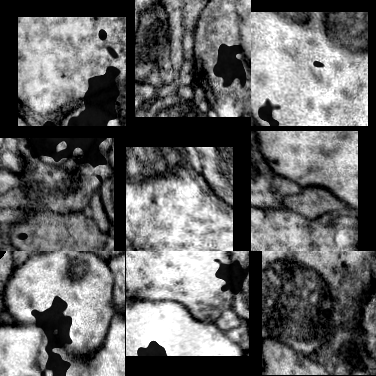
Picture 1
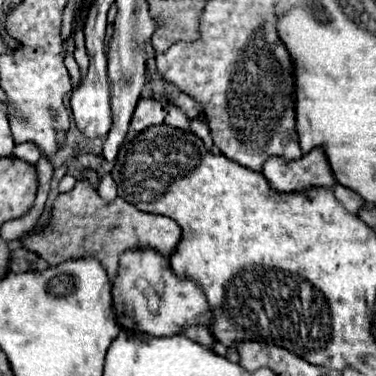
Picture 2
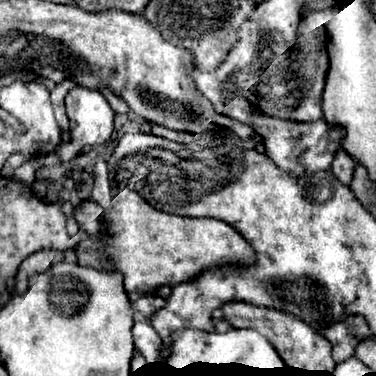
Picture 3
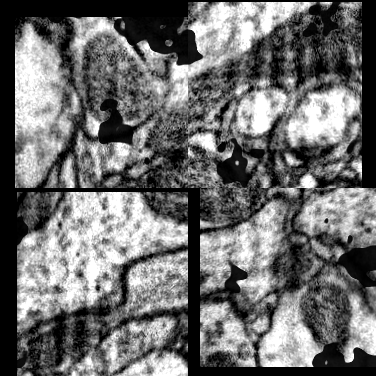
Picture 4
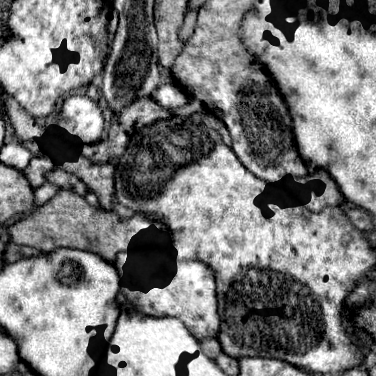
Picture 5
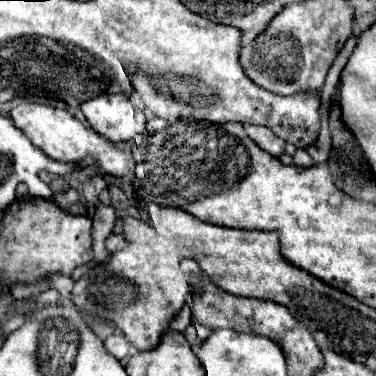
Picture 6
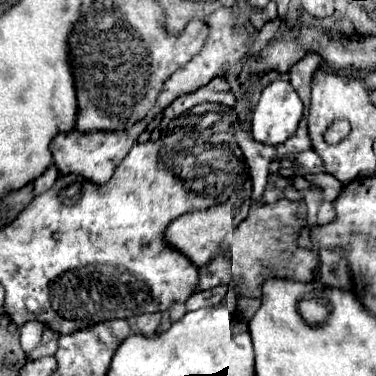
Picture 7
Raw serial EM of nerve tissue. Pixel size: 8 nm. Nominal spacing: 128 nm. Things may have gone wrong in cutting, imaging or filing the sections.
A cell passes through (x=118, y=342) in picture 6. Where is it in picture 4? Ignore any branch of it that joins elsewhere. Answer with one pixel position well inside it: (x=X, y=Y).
(x=262, y=322)

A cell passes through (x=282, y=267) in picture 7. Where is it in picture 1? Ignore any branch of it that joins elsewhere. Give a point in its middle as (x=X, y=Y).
(x=75, y=237)

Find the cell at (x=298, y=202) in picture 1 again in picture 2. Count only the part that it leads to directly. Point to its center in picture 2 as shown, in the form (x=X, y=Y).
(x=314, y=170)

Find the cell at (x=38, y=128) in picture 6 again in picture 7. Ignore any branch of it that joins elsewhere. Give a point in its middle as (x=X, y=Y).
(x=331, y=96)

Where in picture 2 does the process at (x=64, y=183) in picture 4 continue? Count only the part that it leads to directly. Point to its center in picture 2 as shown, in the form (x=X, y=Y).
(x=352, y=202)

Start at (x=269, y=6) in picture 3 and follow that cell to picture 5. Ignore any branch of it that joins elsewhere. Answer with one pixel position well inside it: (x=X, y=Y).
(x=218, y=72)

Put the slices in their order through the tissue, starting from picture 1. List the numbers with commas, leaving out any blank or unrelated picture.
1, 5, 2, 7, 3, 4, 6

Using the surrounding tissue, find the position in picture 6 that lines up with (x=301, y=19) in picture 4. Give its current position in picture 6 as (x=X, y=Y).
(x=63, y=41)

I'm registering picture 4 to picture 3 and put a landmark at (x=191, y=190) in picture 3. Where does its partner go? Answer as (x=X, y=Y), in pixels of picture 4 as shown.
(x=212, y=203)

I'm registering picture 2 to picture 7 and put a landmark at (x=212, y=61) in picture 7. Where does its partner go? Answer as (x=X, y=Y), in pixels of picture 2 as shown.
(x=161, y=75)

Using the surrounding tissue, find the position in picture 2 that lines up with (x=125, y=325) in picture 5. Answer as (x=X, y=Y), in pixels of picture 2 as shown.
(x=120, y=344)

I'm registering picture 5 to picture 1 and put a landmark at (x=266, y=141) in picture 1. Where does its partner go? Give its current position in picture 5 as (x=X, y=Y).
(x=295, y=134)

